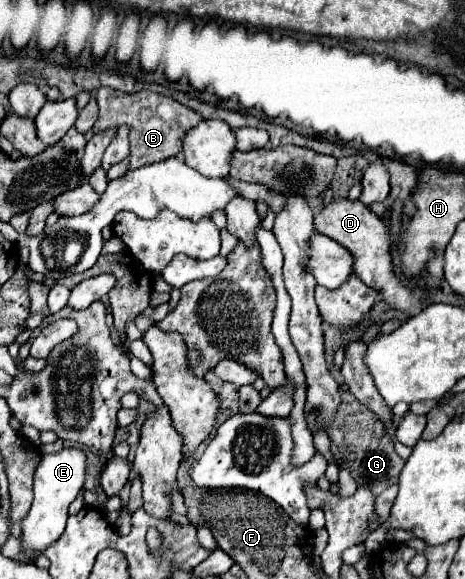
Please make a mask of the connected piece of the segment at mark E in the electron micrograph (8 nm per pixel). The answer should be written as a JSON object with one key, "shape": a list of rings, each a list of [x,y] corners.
{"shape":[[[62,448],[58,452],[44,452],[34,474],[34,502],[28,516],[22,522],[22,544],[28,554],[22,554],[18,562],[26,562],[30,552],[42,554],[46,546],[56,542],[66,526],[68,506],[74,502],[86,480],[86,452],[82,448]]]}

